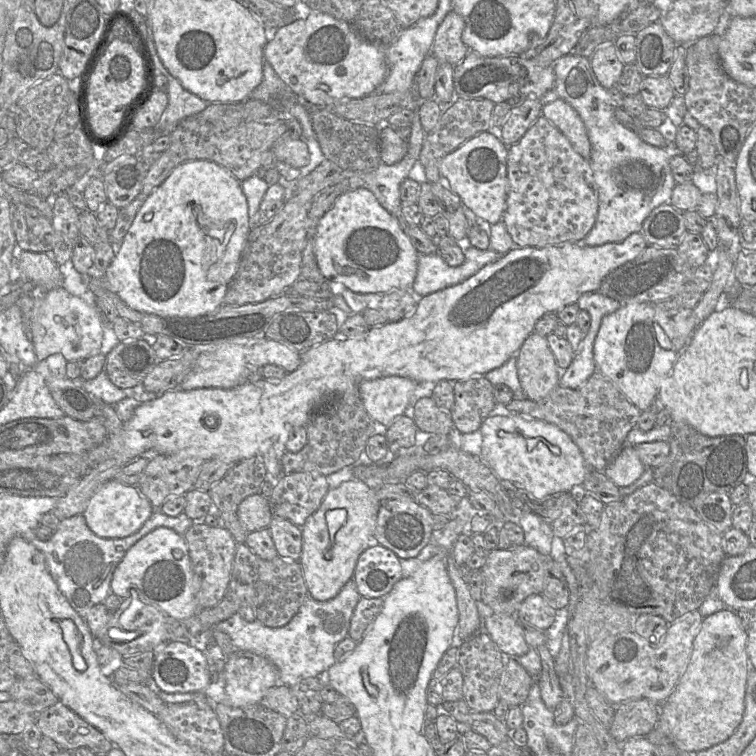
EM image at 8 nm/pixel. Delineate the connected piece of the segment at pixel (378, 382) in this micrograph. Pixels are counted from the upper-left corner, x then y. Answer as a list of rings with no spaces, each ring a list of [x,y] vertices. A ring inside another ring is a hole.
[[[388,376],[372,380],[362,380],[358,385],[361,400],[368,415],[375,423],[383,425],[386,429],[392,425],[396,418],[410,410],[415,399],[431,396],[434,387],[435,383],[417,383],[410,378],[402,376]]]

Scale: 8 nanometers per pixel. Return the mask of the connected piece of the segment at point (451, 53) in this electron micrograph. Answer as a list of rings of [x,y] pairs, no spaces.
[[[453,10],[439,25],[431,49],[439,64],[449,63],[455,67],[470,51],[462,41],[464,25],[463,18]]]

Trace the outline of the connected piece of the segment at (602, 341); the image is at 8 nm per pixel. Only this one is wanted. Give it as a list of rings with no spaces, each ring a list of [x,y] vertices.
[[[656,304],[621,305],[601,320],[593,356],[596,370],[607,377],[641,411],[649,408],[663,379],[671,372],[678,353],[661,346],[654,331]]]

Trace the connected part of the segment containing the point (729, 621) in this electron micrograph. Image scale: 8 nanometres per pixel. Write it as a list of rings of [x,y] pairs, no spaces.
[[[724,608],[703,618],[693,643],[688,668],[659,711],[660,730],[679,750],[697,753],[727,740],[735,732],[745,710],[749,664],[747,633],[738,625],[734,610]]]

